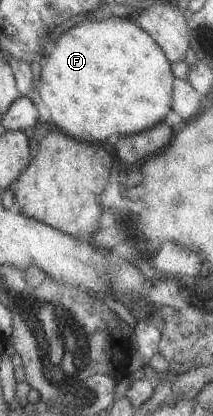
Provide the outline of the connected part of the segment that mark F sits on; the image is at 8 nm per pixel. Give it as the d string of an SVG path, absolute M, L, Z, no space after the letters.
M112 16L111 18L107 18L107 20L85 20L83 24L77 24L77 26L69 28L67 32L63 32L57 38L55 43L51 45L51 52L43 58L38 92L39 100L45 103L45 106L47 106L51 113L51 128L56 128L78 140L89 136L93 140L101 140L103 142L103 140L107 140L119 128L121 128L121 137L123 137L138 134L139 132L143 132L143 130L149 130L155 124L162 122L172 110L173 82L175 82L175 77L172 74L171 63L169 63L161 48L155 43L155 40L145 30L142 30L135 24L130 17L120 18Z

